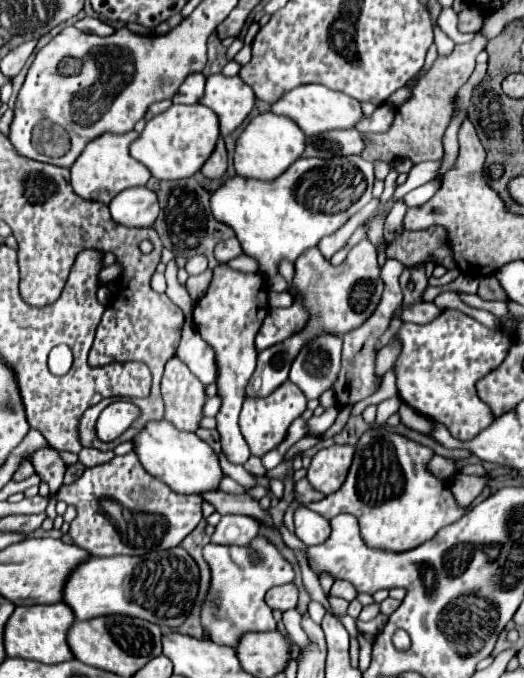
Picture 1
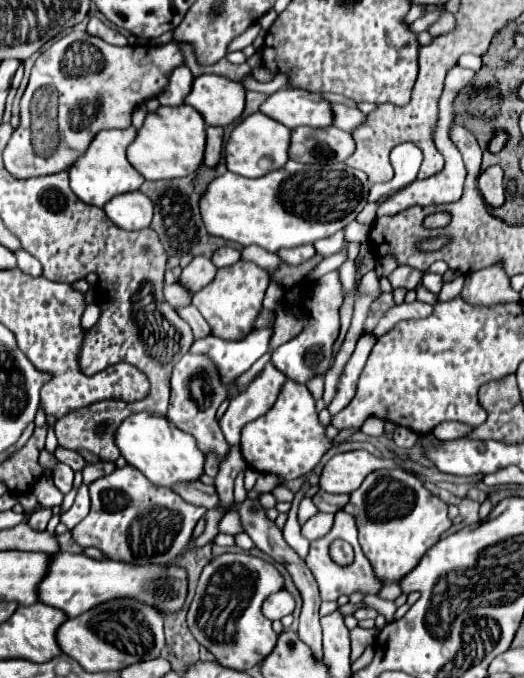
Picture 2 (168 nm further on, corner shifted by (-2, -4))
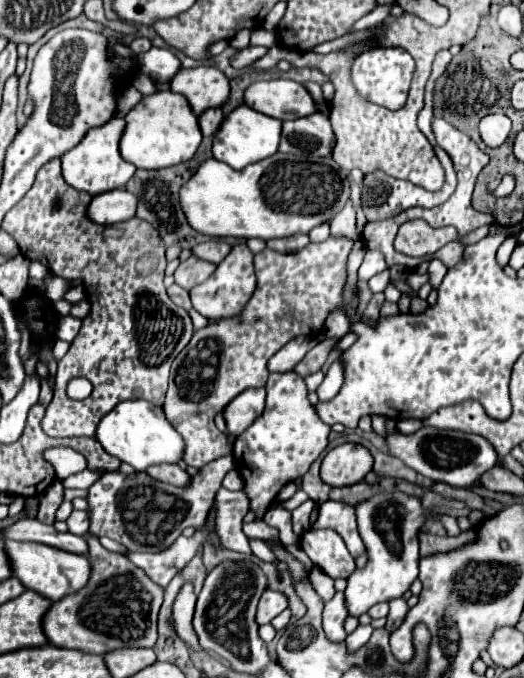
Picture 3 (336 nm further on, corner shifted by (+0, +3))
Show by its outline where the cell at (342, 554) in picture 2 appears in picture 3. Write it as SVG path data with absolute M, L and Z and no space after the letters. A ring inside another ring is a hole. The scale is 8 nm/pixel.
M310 528L300 538L302 550L330 578L348 578L354 572L354 558L334 530Z

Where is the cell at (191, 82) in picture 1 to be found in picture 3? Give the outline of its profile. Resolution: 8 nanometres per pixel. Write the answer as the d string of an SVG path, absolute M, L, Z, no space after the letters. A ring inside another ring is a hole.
M150 48L138 56L140 72L150 76L154 82L168 82L178 70L180 60L166 48Z

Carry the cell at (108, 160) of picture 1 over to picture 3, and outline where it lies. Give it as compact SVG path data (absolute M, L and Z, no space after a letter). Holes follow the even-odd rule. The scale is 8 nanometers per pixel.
M112 118L110 122L86 132L82 142L78 146L70 148L62 156L62 176L64 176L64 180L72 188L84 190L92 196L114 190L114 188L122 188L132 178L132 174L136 172L136 168L120 156L118 142L120 142L122 132L124 132L124 118Z

